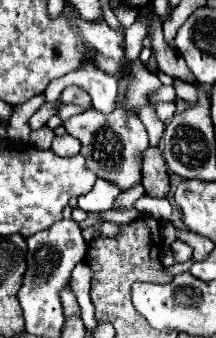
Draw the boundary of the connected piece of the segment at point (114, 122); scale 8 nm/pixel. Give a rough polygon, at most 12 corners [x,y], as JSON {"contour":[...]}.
{"contour":[[86,111],[64,127],[86,167],[122,191],[140,181],[140,117]]}

